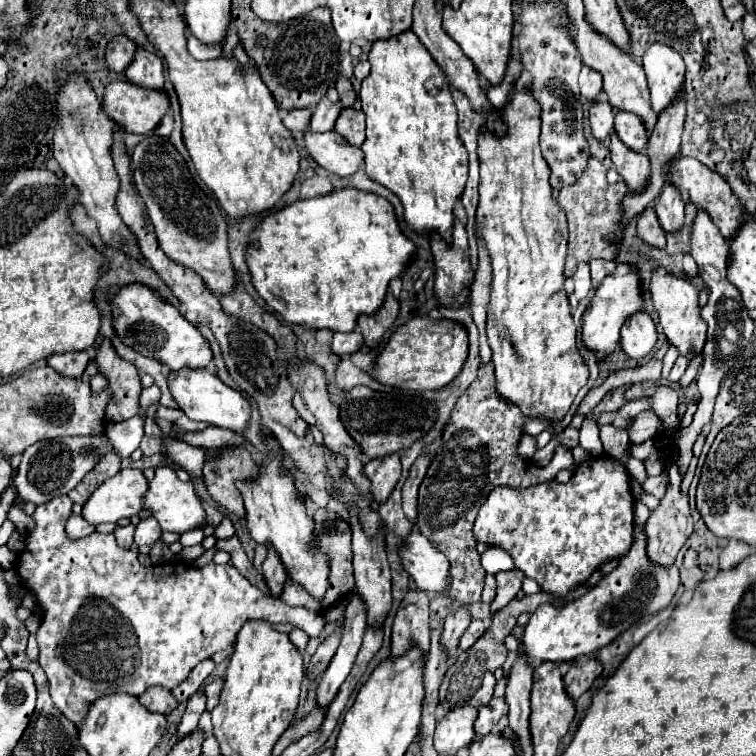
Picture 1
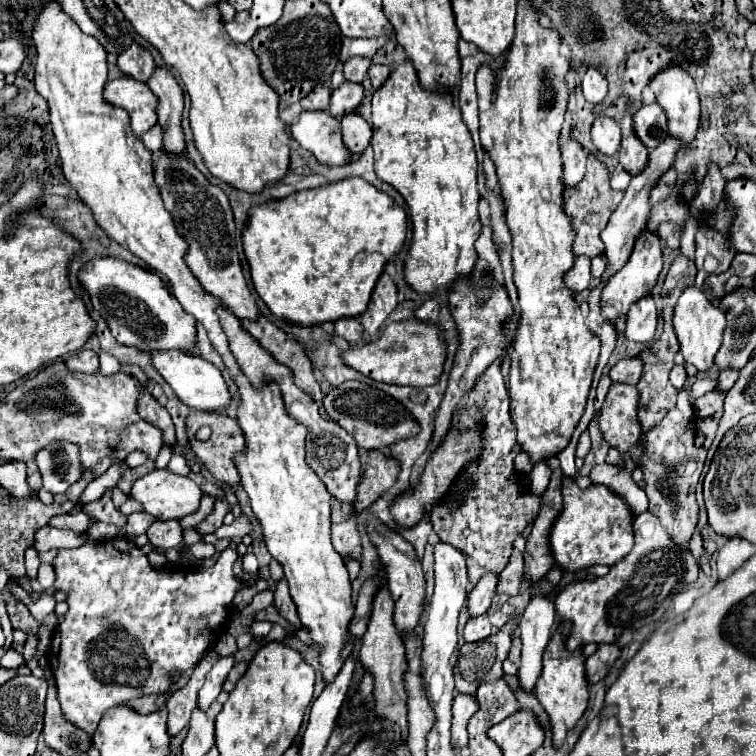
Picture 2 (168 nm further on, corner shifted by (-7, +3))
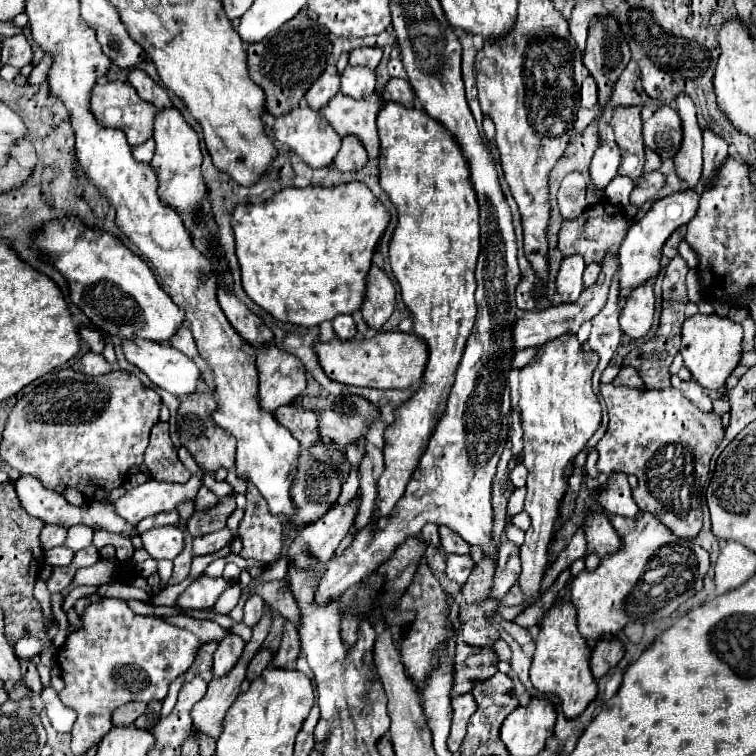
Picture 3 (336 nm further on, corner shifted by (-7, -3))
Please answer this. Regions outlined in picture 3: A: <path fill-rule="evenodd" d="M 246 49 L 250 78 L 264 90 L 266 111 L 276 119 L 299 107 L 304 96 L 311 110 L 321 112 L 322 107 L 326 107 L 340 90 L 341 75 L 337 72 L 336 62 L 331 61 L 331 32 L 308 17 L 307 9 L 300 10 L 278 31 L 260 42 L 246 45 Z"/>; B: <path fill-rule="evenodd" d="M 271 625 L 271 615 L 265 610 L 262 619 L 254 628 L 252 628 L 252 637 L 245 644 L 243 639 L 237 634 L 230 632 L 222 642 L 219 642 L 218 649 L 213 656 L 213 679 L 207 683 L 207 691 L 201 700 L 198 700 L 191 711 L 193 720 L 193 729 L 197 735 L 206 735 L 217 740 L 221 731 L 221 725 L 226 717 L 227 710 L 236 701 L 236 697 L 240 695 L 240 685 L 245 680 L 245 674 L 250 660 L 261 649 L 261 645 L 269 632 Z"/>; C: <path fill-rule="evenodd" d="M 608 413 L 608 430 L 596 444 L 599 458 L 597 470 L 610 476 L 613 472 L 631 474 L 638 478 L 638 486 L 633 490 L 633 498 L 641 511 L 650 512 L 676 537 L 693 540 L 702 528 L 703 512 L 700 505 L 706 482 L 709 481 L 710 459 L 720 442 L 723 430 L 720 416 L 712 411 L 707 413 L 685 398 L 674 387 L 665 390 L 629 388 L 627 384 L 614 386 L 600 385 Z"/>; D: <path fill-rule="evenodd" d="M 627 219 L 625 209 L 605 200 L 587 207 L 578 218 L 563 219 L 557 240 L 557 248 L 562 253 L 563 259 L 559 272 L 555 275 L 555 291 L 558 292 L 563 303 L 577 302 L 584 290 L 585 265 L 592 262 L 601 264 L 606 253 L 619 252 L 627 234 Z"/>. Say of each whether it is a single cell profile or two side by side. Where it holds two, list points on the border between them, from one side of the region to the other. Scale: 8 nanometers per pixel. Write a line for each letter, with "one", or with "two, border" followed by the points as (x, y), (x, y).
A: two, border (330, 60), (307, 89), (305, 95)
B: two, border (245, 644), (242, 648), (241, 656), (233, 668), (220, 677), (213, 678)
C: one
D: two, border (563, 257), (579, 253), (583, 257), (585, 264)

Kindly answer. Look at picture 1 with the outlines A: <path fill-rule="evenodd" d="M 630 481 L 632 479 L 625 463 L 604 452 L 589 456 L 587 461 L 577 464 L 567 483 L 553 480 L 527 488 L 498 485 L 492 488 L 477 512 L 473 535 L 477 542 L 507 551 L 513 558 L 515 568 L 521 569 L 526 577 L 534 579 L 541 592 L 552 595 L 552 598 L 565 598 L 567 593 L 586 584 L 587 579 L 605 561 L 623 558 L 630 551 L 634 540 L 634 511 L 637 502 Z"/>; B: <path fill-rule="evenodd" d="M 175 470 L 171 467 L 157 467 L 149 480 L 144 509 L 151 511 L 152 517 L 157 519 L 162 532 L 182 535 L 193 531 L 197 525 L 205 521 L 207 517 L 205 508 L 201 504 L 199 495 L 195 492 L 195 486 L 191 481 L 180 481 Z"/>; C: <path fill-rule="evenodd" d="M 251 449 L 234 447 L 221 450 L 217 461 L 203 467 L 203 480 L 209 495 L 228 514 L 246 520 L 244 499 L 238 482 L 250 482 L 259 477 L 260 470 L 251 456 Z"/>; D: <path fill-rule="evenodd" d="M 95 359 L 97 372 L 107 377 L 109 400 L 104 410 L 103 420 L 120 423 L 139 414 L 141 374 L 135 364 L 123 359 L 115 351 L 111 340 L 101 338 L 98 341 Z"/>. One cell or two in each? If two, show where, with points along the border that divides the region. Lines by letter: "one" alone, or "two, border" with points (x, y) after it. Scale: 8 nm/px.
A: one
B: one
C: one
D: one

